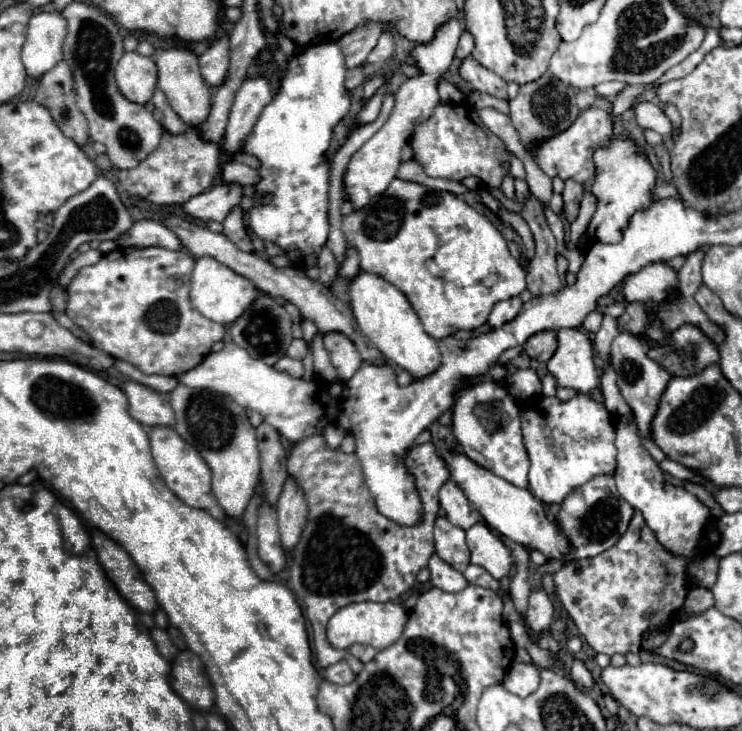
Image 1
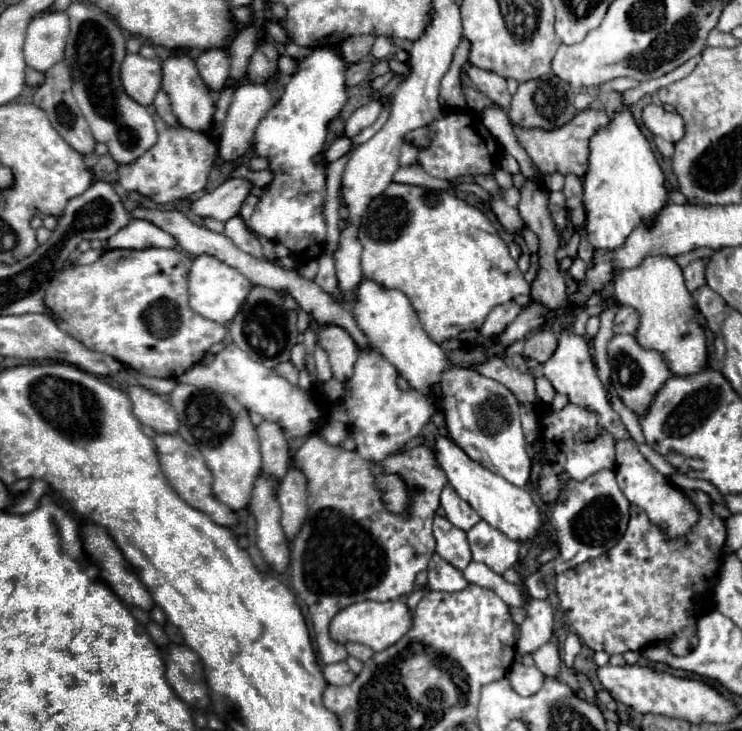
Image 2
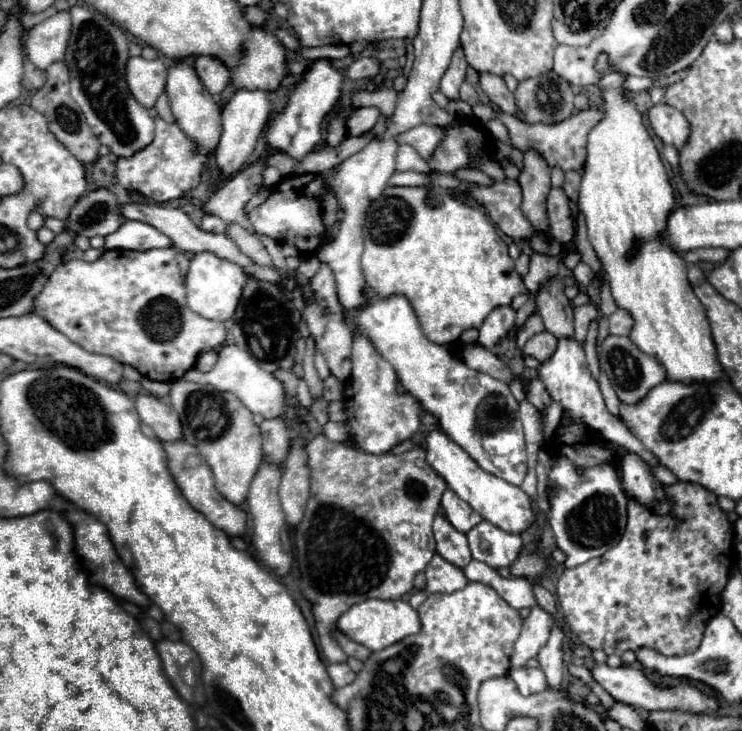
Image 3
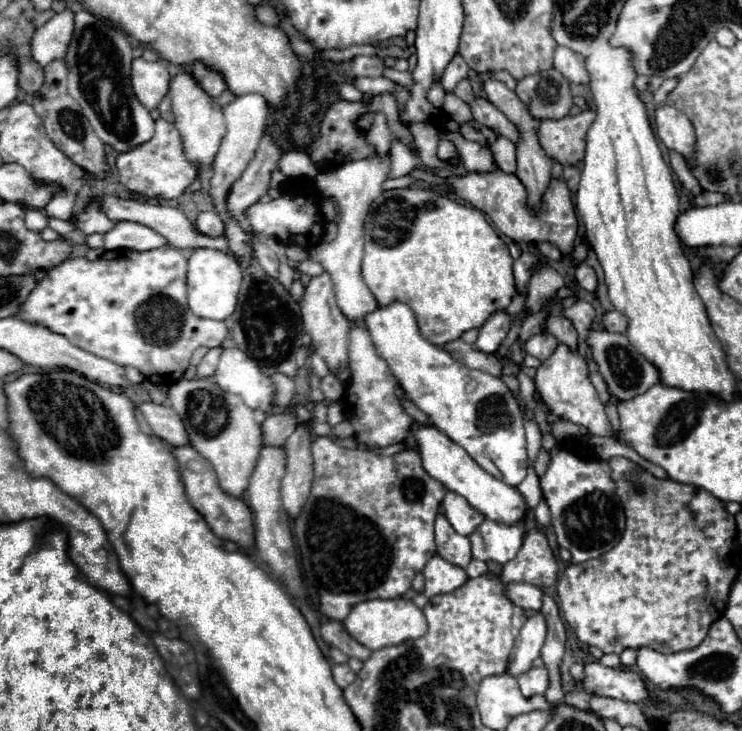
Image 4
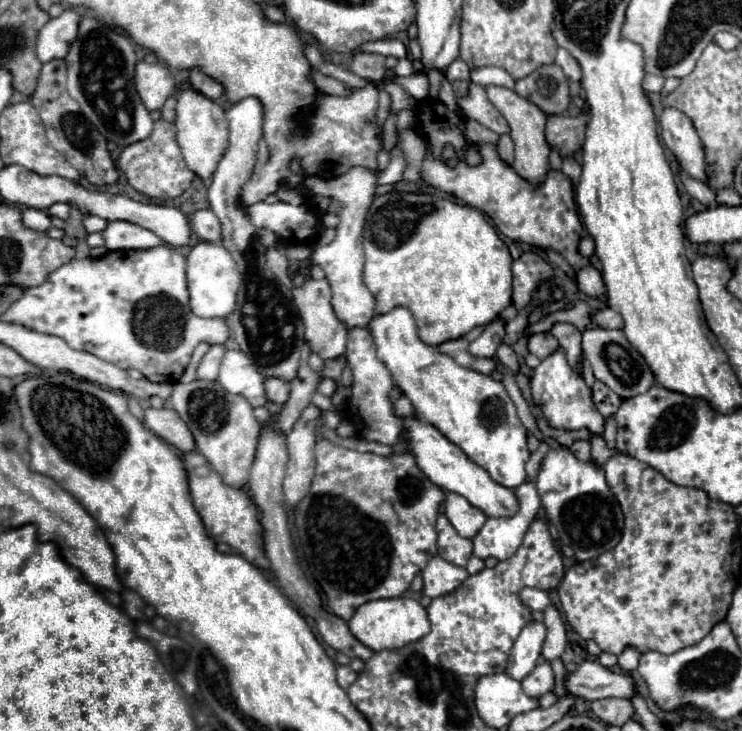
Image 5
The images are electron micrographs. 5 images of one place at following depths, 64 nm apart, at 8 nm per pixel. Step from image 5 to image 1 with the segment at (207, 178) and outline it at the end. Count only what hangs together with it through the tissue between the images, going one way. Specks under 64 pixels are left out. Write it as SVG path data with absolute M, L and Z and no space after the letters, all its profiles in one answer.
M168 48L168 50L158 50L154 54L154 60L158 64L158 88L166 94L174 112L188 126L202 124L210 112L210 88L208 84L204 84L200 76L196 54L186 48Z

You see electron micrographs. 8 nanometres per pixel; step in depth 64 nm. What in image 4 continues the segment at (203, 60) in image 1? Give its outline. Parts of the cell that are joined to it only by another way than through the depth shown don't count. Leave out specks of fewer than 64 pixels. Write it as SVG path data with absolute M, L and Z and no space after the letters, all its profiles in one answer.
M196 62L194 66L192 66L192 78L198 82L198 86L208 94L208 96L212 96L212 98L216 98L216 96L220 96L224 90L226 90L226 82L224 82L224 78L218 74L218 72L214 72L214 70L210 70L206 64L202 64L202 62Z

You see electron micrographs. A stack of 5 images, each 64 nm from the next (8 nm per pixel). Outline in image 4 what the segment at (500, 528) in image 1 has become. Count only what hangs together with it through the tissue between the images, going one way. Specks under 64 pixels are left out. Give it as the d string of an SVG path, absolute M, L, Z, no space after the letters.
M420 426L414 432L414 438L418 442L418 452L420 452L424 470L434 480L438 480L446 490L452 490L452 492L464 496L472 508L476 508L490 520L496 520L502 524L516 524L522 520L522 516L526 514L526 504L524 504L522 494L514 486L508 486L508 484L496 480L494 476L490 476L486 470L482 470L468 456L468 452L464 452L464 448L460 448L456 442L452 442L448 436L444 436L444 432L436 430L434 426Z

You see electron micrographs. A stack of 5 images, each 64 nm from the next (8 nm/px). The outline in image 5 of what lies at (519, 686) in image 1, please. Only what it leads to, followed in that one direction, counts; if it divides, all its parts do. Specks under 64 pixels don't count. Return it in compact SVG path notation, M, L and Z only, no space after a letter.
M548 662L538 664L534 668L534 672L522 680L522 688L532 698L540 698L542 694L552 692L554 690L554 674L552 674L552 668L548 666Z

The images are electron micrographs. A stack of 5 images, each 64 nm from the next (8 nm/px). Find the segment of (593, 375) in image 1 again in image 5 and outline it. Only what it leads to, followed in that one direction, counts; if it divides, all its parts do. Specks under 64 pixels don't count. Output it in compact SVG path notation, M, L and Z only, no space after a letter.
M556 350L552 356L544 358L538 368L534 368L530 376L530 390L532 390L532 400L536 406L540 406L542 416L546 422L556 428L556 430L590 430L594 434L604 432L604 418L598 414L594 402L592 402L592 392L588 390L586 382L582 380L580 374L576 374L566 356L564 350Z

